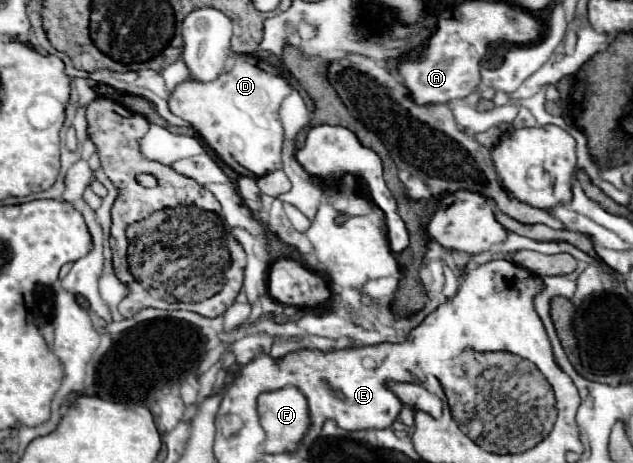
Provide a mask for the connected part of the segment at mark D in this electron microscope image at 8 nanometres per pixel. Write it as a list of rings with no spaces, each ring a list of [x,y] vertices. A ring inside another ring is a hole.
[[[237,55],[237,63],[233,65],[233,69],[221,73],[215,81],[193,83],[193,79],[185,79],[183,83],[179,83],[169,99],[169,107],[177,117],[189,121],[193,129],[207,141],[207,145],[215,149],[215,153],[231,169],[239,169],[239,175],[257,179],[275,169],[281,169],[283,127],[279,121],[279,105],[291,93],[291,89],[291,83],[271,63],[265,63],[255,55]]]

